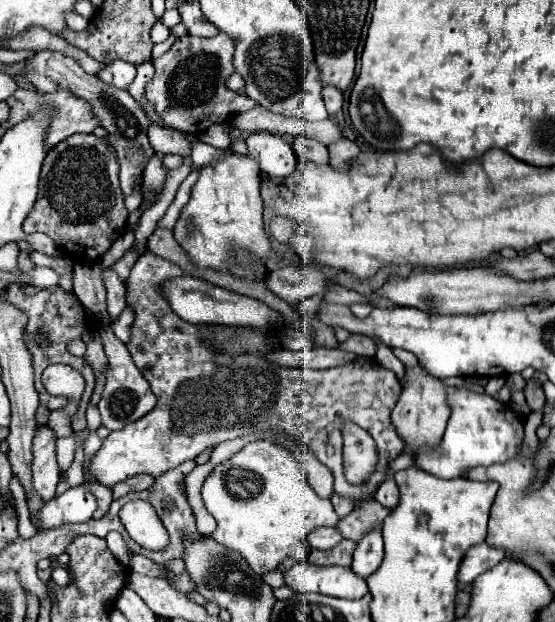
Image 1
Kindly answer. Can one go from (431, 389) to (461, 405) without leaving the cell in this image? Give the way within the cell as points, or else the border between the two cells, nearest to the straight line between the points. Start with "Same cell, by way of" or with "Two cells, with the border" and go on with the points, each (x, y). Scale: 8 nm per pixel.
Two cells, with the border (415, 457), (419, 456), (425, 449), (432, 449), (438, 446), (444, 437), (446, 424), (451, 416), (451, 407), (447, 403), (448, 388)

